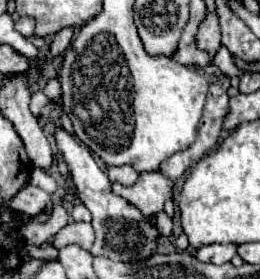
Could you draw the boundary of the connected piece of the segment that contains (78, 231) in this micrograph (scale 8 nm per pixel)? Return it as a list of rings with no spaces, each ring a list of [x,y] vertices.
[[[72,222],[66,228],[62,228],[56,234],[54,246],[56,248],[64,248],[68,244],[78,244],[84,250],[90,250],[92,244],[94,244],[94,230],[92,230],[92,226],[86,224],[86,222]]]

